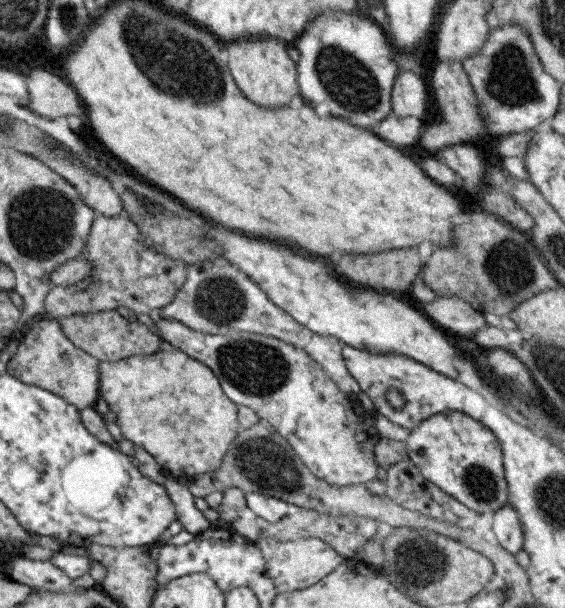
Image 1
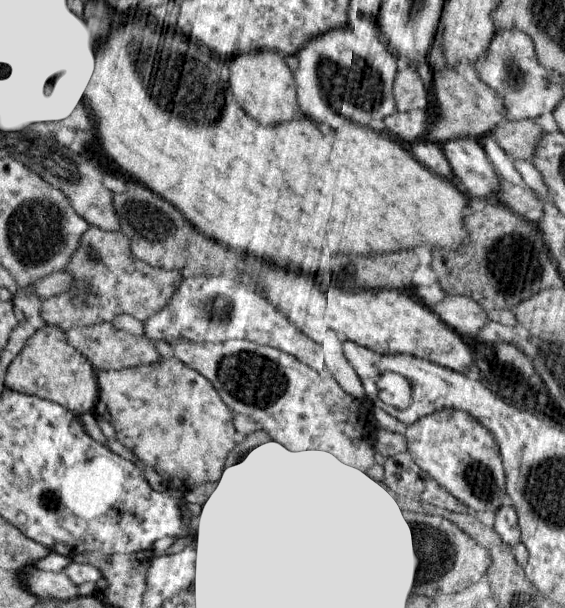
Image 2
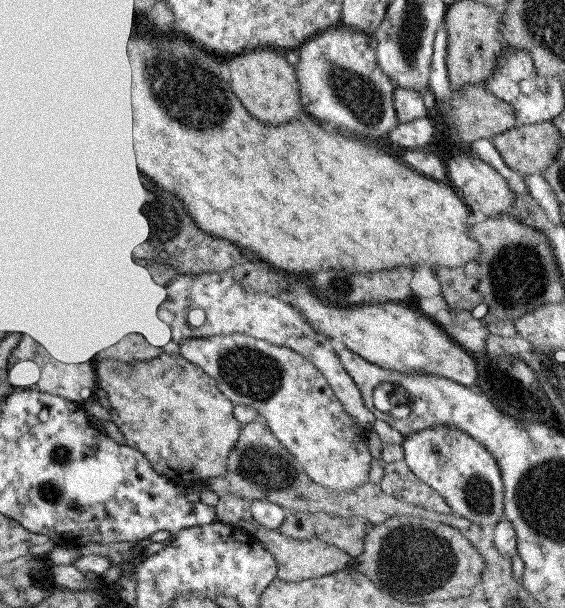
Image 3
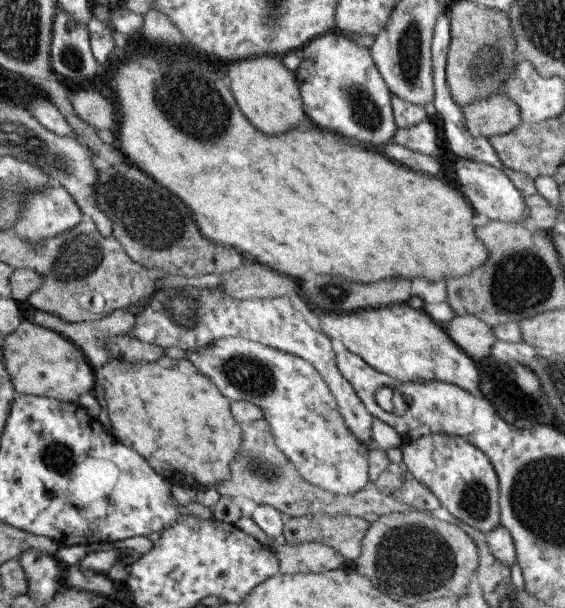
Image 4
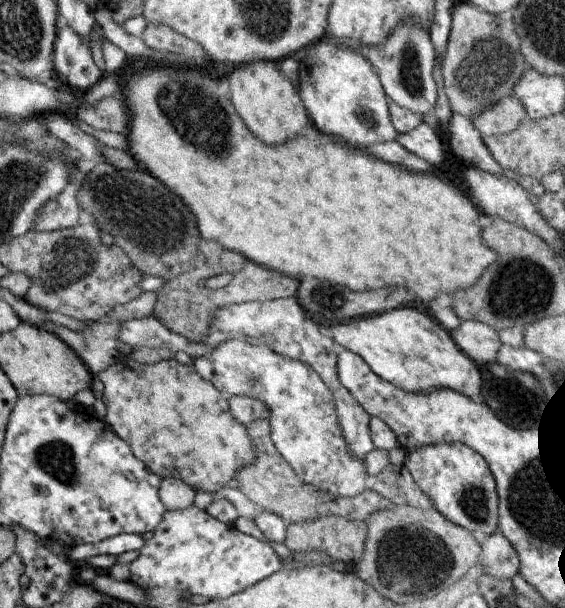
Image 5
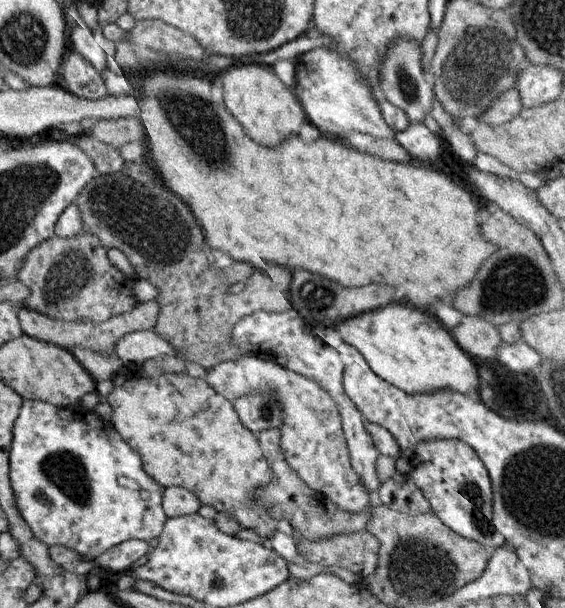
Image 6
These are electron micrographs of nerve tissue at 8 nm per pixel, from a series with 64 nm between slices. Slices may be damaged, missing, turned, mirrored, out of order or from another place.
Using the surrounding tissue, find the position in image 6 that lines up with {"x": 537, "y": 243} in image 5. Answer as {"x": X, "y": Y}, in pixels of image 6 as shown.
{"x": 530, "y": 234}

